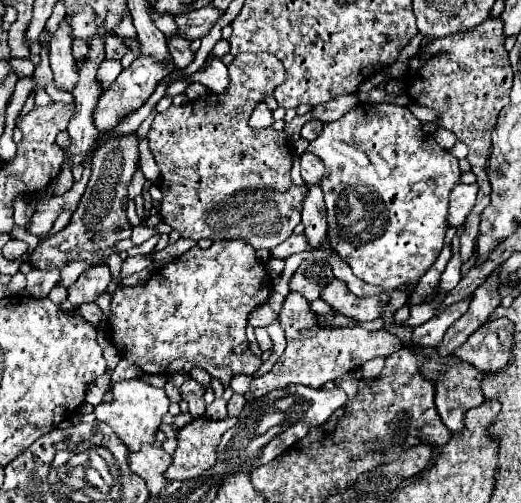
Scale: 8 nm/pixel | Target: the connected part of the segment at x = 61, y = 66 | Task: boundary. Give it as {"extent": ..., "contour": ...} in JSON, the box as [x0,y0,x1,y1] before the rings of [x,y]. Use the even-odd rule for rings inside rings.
{"extent":[50,22,78,92],"contour":[[[60,22],[58,32],[52,36],[50,66],[54,72],[56,88],[62,92],[72,92],[74,84],[78,82],[78,66],[72,56],[72,36],[66,22]]]}

